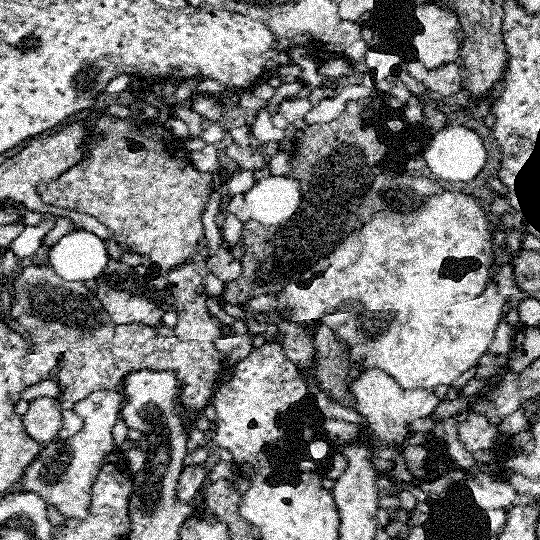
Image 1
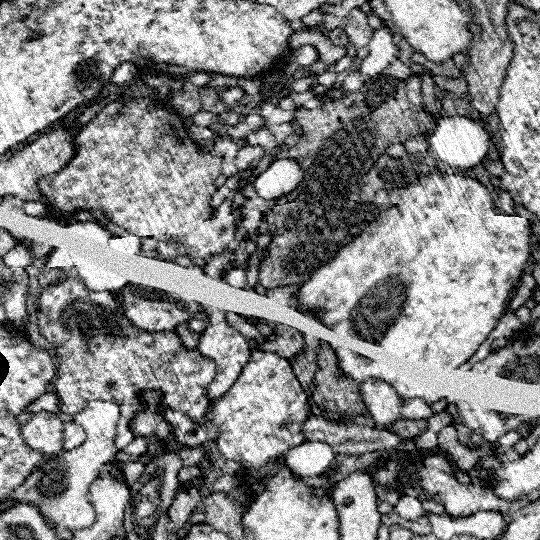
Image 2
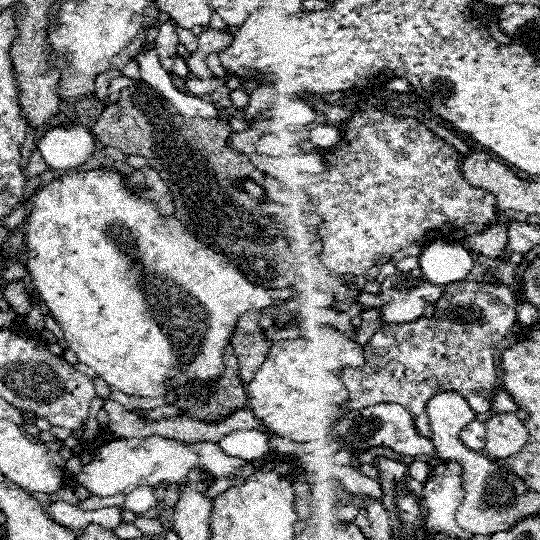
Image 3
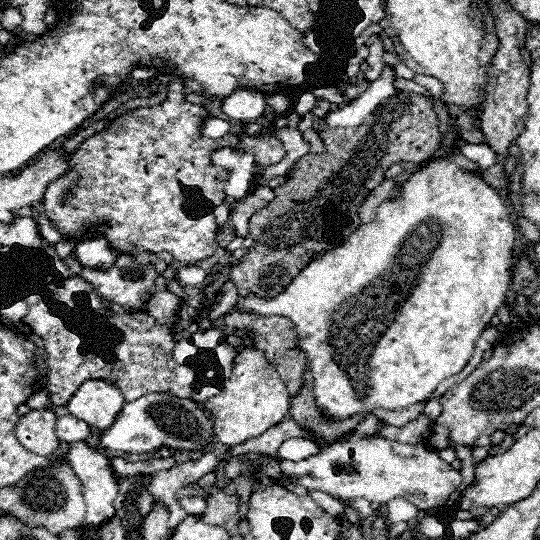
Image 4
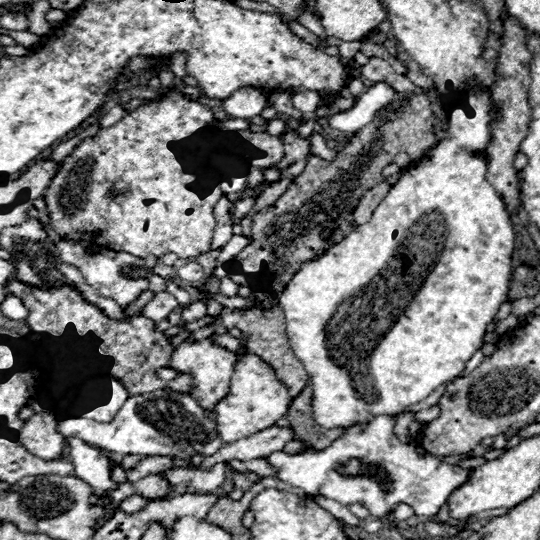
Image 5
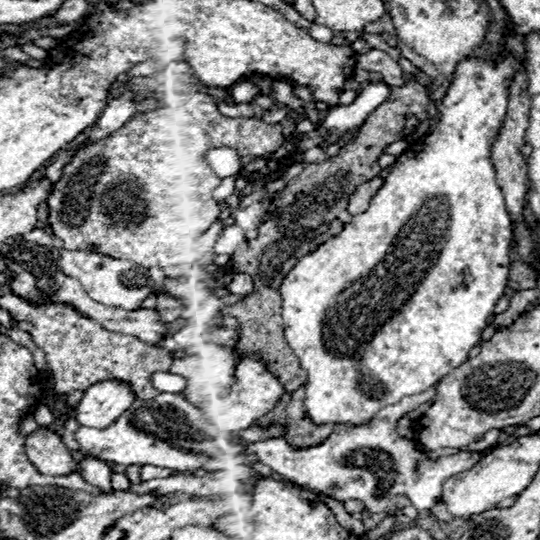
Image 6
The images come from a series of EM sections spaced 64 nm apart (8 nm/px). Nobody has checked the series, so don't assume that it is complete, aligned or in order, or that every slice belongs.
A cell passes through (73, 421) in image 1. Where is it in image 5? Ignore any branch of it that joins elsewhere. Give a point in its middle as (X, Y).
(168, 424)

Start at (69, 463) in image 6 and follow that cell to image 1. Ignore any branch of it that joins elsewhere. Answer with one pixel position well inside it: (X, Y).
(44, 420)

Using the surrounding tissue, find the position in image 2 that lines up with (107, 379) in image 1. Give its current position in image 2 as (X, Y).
(104, 391)

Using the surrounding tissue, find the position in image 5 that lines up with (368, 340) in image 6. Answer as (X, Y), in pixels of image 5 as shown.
(369, 349)

